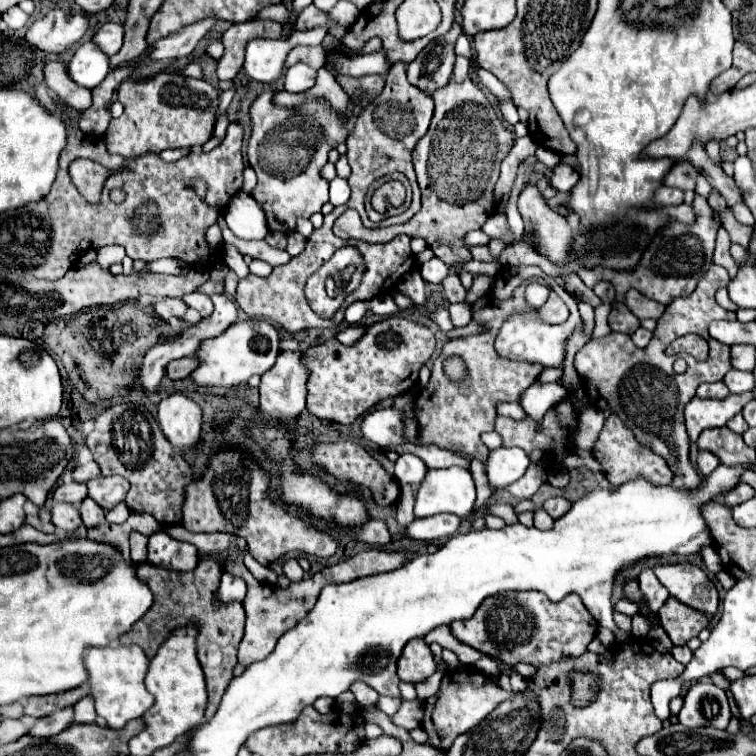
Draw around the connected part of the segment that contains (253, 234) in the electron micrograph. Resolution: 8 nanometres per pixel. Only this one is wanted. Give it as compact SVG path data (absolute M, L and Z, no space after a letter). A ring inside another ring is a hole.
M239 192L231 200L231 206L227 206L225 222L229 230L243 240L265 240L265 236L269 234L269 226L261 206L247 192Z

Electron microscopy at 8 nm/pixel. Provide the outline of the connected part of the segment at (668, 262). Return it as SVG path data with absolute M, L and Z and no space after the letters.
M695 194L693 200L693 210L697 212L697 220L695 226L683 226L679 222L671 222L667 228L663 228L657 238L651 242L651 246L647 248L647 252L643 254L639 266L631 272L615 272L615 270L603 270L603 268L595 268L595 270L587 270L583 268L579 262L569 262L565 266L561 264L553 264L549 262L545 256L539 256L529 244L525 242L517 242L513 246L507 246L501 252L499 262L505 264L513 264L513 266L539 266L547 276L563 276L569 272L577 272L581 276L581 280L593 288L595 282L607 280L613 284L615 292L621 294L621 290L629 290L635 288L641 294L645 294L647 298L661 302L661 304L669 304L671 300L679 298L679 296L687 296L695 290L699 278L707 272L707 266L713 264L713 248L715 248L715 234L719 228L719 222L715 218L715 212L709 208L707 198Z

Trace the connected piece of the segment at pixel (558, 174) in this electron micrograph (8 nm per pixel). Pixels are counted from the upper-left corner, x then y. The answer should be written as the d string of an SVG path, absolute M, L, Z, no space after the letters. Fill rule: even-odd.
M561 162L555 170L553 170L553 176L551 176L551 186L559 192L569 192L579 180L579 174L575 168L571 168L569 164Z

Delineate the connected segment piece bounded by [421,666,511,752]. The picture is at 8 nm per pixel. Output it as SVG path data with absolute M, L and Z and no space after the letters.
M473 666L449 670L441 682L439 692L425 702L425 718L421 722L421 728L427 732L427 744L439 752L447 752L459 734L469 732L473 726L485 720L487 714L491 714L509 696L511 692L505 692L495 678L485 676Z

